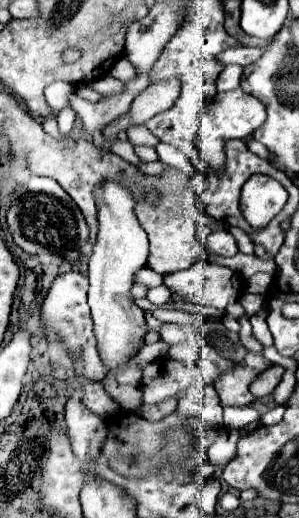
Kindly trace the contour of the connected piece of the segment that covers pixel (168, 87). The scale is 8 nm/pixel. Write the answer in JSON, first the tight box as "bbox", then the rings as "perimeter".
{"bbox":[104,79,180,137],"perimeter":[[[176,79],[164,81],[164,83],[150,83],[144,91],[136,95],[132,101],[130,111],[118,119],[118,123],[108,125],[104,135],[114,137],[118,131],[126,131],[130,125],[142,125],[148,121],[148,117],[166,111],[168,105],[173,105],[180,95],[180,87]]]}

